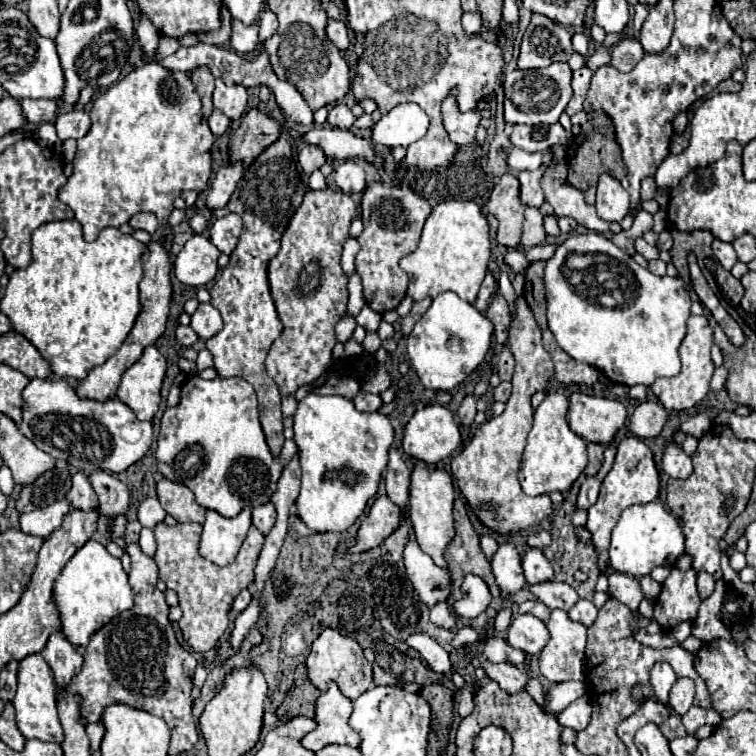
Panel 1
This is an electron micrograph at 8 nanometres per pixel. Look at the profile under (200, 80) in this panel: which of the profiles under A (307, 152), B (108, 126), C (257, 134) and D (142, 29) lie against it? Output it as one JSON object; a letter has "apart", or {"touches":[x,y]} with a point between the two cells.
{"A":"apart","B":{"touches":[198,97]},"C":"apart","D":"apart"}

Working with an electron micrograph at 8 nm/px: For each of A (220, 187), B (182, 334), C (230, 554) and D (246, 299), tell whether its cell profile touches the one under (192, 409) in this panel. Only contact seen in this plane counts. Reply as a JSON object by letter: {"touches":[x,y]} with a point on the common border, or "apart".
{"A":"apart","B":"apart","C":{"touches":[228,516]},"D":{"touches":[258,409]}}

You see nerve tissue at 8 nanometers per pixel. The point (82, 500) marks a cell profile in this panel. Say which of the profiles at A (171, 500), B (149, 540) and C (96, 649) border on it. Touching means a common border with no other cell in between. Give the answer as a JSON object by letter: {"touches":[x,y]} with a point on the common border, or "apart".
{"A":"apart","B":"apart","C":"apart"}

